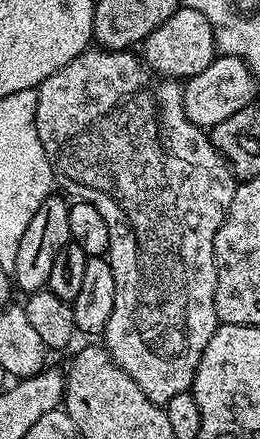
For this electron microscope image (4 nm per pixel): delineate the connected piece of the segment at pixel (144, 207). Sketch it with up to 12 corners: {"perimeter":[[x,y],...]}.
{"perimeter":[[88,47],[38,87],[109,227],[112,361],[166,407],[213,339],[237,178],[183,85]]}

